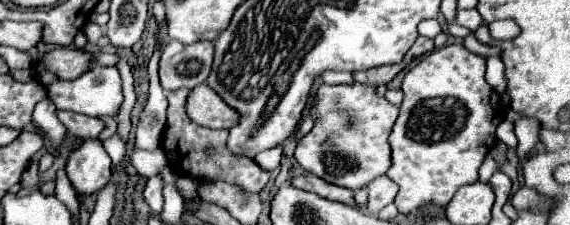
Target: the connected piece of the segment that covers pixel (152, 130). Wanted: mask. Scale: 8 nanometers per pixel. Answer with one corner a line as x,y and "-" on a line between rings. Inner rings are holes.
162,50
154,52
148,62
148,74
150,74
150,94
148,104
140,114
138,130
136,130
136,148
140,150
156,150
158,138
164,132
164,120
166,120
166,96
158,82
158,60

